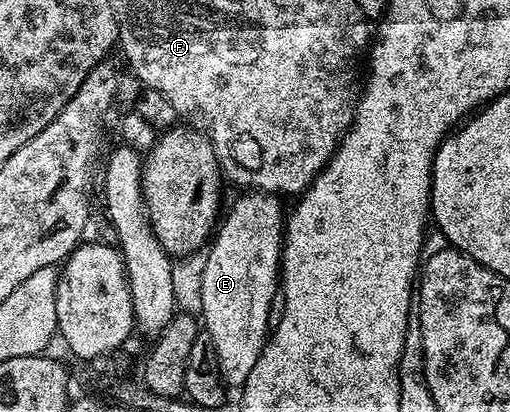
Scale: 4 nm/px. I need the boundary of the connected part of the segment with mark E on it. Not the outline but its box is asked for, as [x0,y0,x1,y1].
[199,190,287,389]

